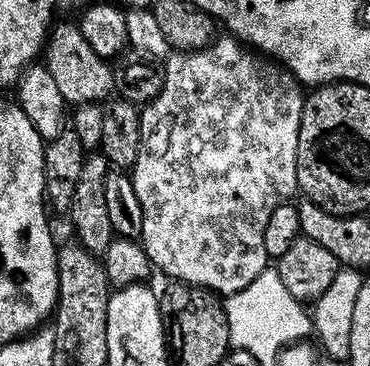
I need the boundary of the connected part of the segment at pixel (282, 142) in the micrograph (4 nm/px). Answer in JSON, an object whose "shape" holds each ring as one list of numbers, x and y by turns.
{"shape":[[231,34,217,35,216,39,197,52,173,51,163,61,164,85,153,98,152,103,140,108,142,122,142,146,138,150,138,162,130,169,134,194,138,194,138,202,142,202,142,234,139,243,143,244,153,265,160,268,176,282,196,284,221,297,227,298,241,292,258,274,269,267,270,257,266,254,266,222,270,222,270,214,285,202,297,195,296,159,298,158,298,130,304,109,305,93,302,85,283,64,263,55,257,54,251,47,245,46]]}

